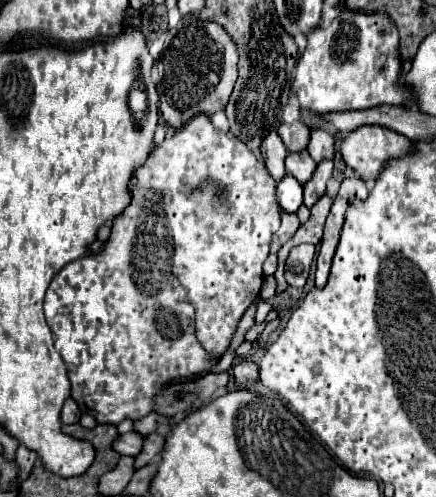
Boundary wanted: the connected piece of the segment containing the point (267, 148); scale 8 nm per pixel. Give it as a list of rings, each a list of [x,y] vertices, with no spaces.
[[[270,132],[266,136],[266,140],[262,142],[262,158],[276,182],[280,182],[286,174],[286,168],[284,168],[286,154],[288,154],[288,150],[286,150],[282,138],[278,136],[278,132]]]

